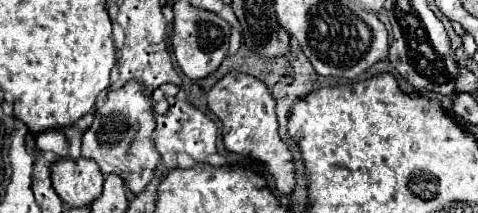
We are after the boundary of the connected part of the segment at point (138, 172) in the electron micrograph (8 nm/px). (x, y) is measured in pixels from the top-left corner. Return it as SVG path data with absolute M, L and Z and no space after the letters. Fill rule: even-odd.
M129 81L123 89L111 91L107 95L107 101L103 103L103 107L97 109L91 129L83 135L83 145L81 145L81 155L85 159L97 161L103 175L115 173L123 177L127 183L127 189L133 195L139 195L145 191L145 187L153 179L157 165L161 163L159 153L149 143L149 137L155 129L153 105L149 99L145 99L143 87L139 85L141 83Z

